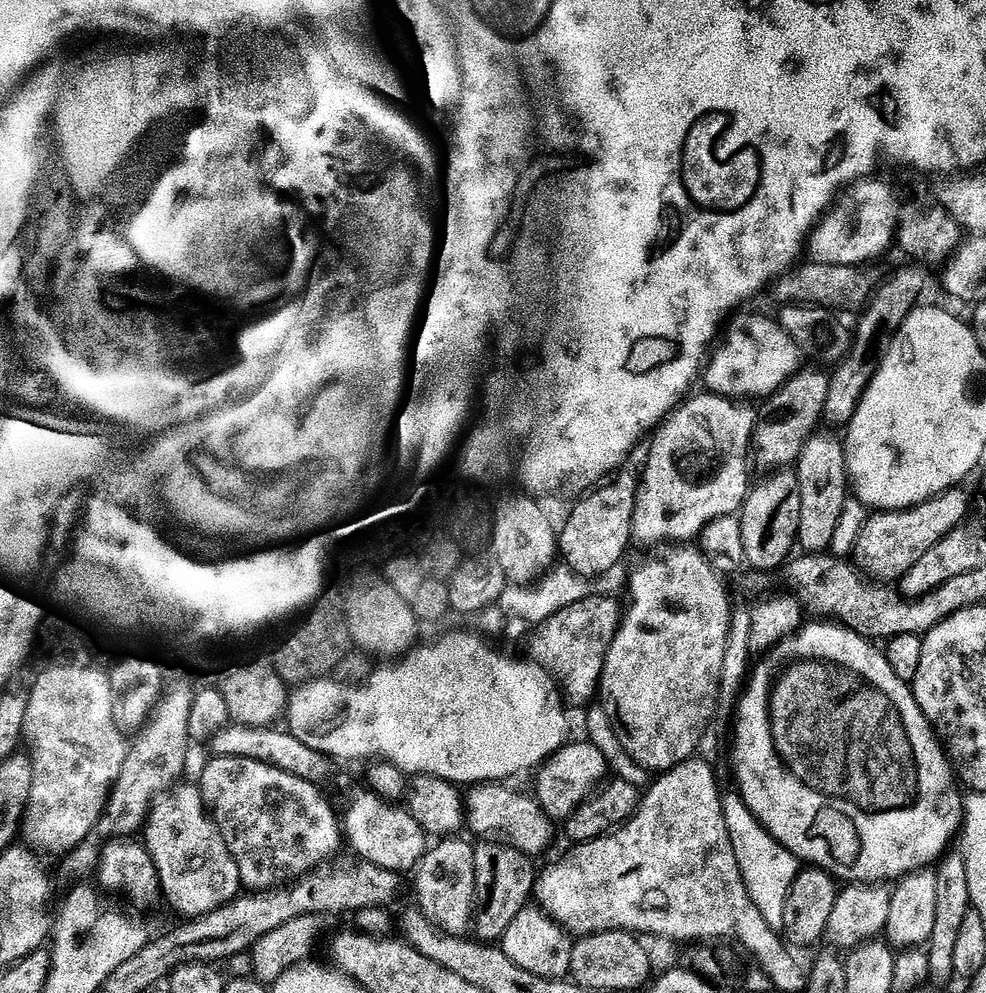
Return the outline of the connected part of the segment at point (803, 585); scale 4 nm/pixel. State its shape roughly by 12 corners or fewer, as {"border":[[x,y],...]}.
{"border":[[849,561],[790,564],[812,618],[873,620],[885,638],[952,615],[956,588],[887,596]]}

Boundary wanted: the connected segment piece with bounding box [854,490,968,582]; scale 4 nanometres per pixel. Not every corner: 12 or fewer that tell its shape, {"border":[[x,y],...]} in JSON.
{"border":[[964,490],[877,511],[856,540],[869,581],[900,580],[965,523]]}

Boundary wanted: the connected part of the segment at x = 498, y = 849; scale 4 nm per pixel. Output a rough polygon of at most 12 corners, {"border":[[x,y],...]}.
{"border":[[504,842],[476,848],[474,932],[503,941],[538,884]]}

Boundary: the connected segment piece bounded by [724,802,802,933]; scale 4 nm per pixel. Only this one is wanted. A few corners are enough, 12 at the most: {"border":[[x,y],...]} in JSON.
{"border":[[747,804],[724,817],[748,897],[785,931],[801,861]]}

